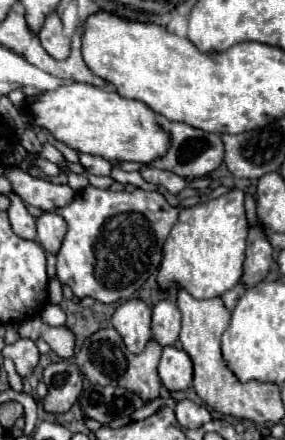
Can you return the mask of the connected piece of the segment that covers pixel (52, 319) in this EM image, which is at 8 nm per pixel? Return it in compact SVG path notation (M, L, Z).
M48 304L44 308L44 312L40 314L40 318L48 324L48 326L62 326L66 322L66 314L60 306L54 306L54 304Z

